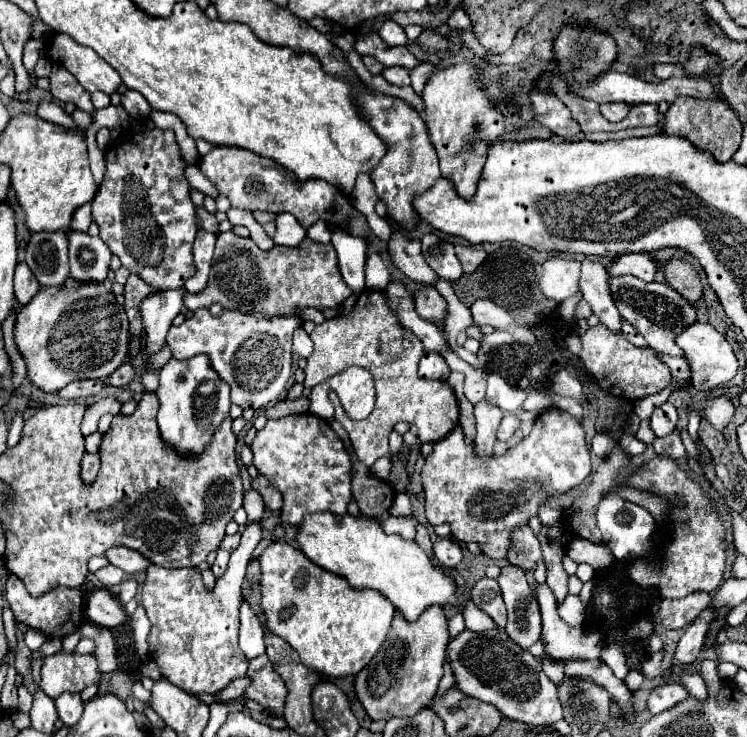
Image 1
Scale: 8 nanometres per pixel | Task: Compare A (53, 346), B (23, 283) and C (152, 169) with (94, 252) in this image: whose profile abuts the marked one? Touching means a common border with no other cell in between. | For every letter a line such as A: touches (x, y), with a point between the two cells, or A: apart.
A: touches (85, 281)
B: apart
C: touches (106, 244)

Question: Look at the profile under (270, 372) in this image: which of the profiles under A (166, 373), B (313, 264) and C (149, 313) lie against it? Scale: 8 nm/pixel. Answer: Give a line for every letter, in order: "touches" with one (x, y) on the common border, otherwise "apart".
A: touches (212, 368)
B: touches (263, 314)
C: touches (167, 334)

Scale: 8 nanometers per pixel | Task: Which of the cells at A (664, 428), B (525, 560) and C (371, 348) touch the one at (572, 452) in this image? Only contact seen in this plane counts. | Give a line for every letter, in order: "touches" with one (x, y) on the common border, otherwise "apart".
A: apart
B: touches (510, 535)
C: touches (446, 435)

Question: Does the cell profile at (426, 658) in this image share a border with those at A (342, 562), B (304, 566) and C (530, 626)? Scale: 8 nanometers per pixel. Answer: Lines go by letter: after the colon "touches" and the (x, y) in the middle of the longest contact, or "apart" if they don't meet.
A: touches (420, 613)
B: touches (381, 644)
C: apart

